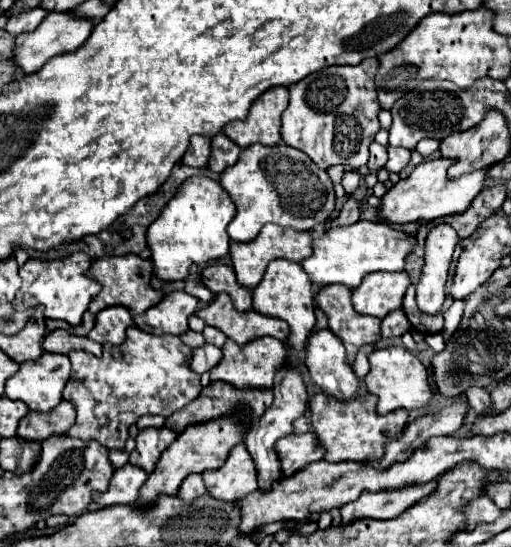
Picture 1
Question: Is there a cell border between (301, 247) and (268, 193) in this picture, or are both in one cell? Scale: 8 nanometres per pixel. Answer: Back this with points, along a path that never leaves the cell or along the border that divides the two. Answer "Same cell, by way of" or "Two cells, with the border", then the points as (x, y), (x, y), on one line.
Two cells, with the border (232, 240), (238, 242), (252, 241), (259, 235), (261, 229), (269, 223), (274, 223), (281, 227), (291, 227), (295, 231), (315, 232)

